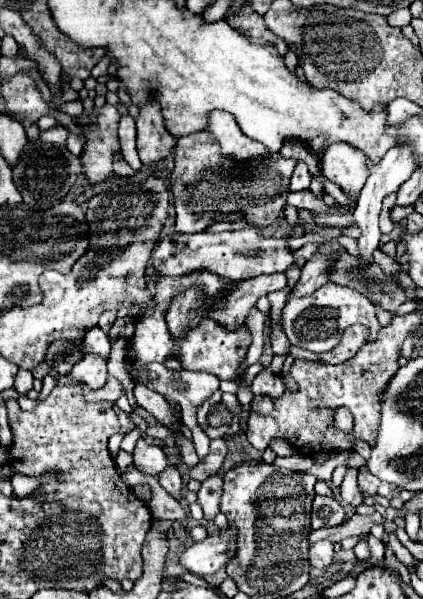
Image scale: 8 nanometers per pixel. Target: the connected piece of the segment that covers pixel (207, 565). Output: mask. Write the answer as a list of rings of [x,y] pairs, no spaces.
[[[230,527],[224,533],[208,535],[200,543],[188,545],[180,557],[178,563],[182,569],[198,575],[198,577],[210,577],[214,575],[222,565],[228,563],[230,555],[234,555],[234,531]]]

